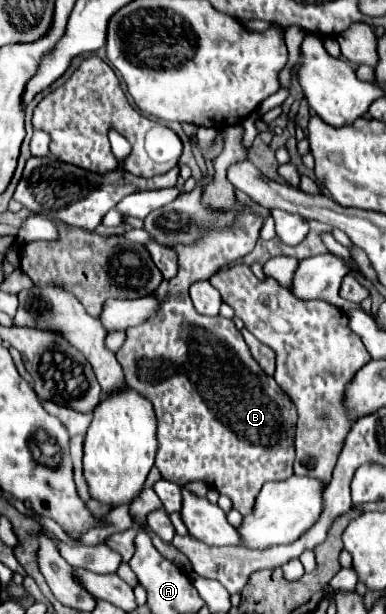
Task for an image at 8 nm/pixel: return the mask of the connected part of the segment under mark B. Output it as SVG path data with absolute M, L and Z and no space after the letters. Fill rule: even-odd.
M229 126L223 132L223 152L213 160L213 180L203 188L203 204L213 212L231 212L237 208L237 220L231 226L211 228L195 244L171 246L179 256L179 272L171 280L163 280L153 292L159 298L159 310L153 318L147 318L135 328L127 328L125 344L117 352L117 360L123 366L125 382L129 388L139 392L153 404L157 416L157 456L155 466L161 470L161 476L177 484L187 484L191 480L203 480L209 488L219 494L227 494L233 500L233 508L241 514L249 514L259 494L261 486L269 480L287 480L293 476L293 432L297 422L297 412L287 394L277 386L273 376L267 376L255 358L249 352L241 332L235 328L233 320L227 318L209 318L195 312L191 298L187 294L189 286L199 280L209 280L225 264L235 262L237 258L249 254L259 238L263 218L251 208L245 208L237 202L235 186L227 180L227 168L235 162L247 160L249 150L243 146L243 126Z

